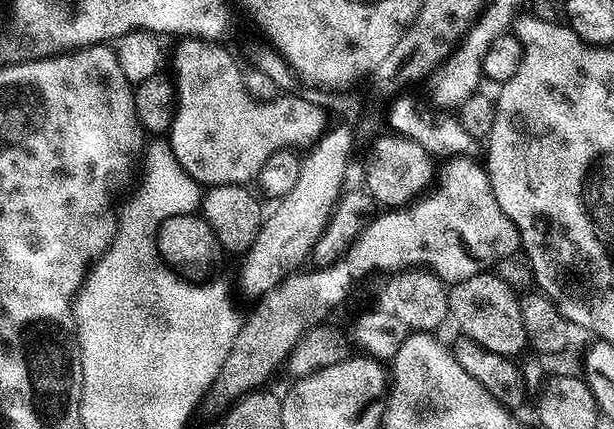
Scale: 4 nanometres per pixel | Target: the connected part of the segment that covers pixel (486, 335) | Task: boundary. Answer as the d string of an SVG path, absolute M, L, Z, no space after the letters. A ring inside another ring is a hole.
M496 271L480 272L471 278L461 280L459 283L452 285L449 288L449 311L452 323L455 322L461 327L460 335L464 339L479 342L479 346L483 346L500 356L517 358L525 346L527 348L530 343L527 326L523 324L521 301L518 293L513 292L511 286L507 286L507 282L503 282L503 278L497 276Z

